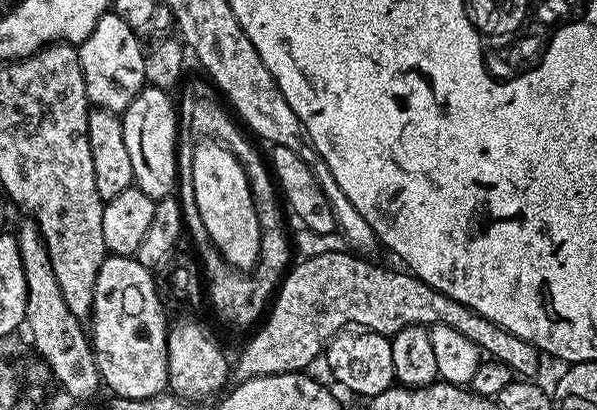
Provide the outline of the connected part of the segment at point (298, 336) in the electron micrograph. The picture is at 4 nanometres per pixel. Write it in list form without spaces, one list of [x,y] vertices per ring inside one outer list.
[[[350,250],[320,252],[317,256],[299,259],[297,261],[299,264],[295,263],[283,276],[282,283],[279,284],[277,293],[269,305],[268,315],[261,321],[262,329],[243,346],[242,353],[238,356],[238,365],[235,363],[232,368],[233,379],[236,378],[235,381],[241,382],[257,376],[271,376],[309,369],[309,364],[317,356],[319,359],[325,353],[326,345],[351,326],[391,337],[413,324],[423,326],[443,324],[452,326],[454,330],[460,330],[460,334],[464,334],[487,357],[504,362],[521,379],[532,380],[547,390],[553,389],[560,375],[559,365],[532,342],[524,342],[524,338],[516,338],[516,334],[504,330],[504,326],[496,326],[496,322],[488,322],[484,314],[476,314],[476,310],[456,302],[456,298],[448,298],[448,294],[428,286],[409,271],[389,272],[388,269],[381,268],[378,264],[369,264],[368,261],[362,259],[366,258]]]

